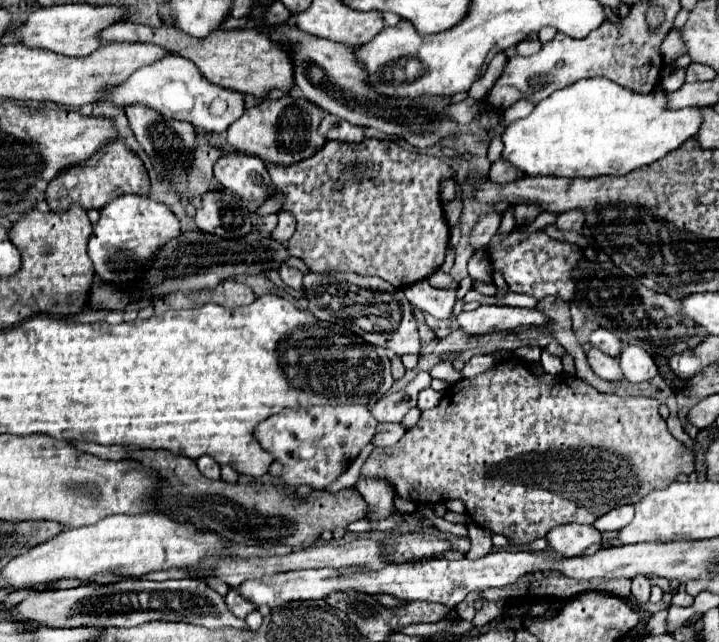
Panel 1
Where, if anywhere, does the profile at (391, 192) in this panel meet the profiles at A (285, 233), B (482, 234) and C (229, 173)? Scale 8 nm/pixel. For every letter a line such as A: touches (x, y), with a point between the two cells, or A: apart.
A: touches (295, 222)
B: apart
C: touches (269, 176)

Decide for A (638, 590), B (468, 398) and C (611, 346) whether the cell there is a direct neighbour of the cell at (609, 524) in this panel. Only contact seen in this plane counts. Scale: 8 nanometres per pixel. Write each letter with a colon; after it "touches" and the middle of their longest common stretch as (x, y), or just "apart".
A: apart
B: touches (611, 511)
C: apart

